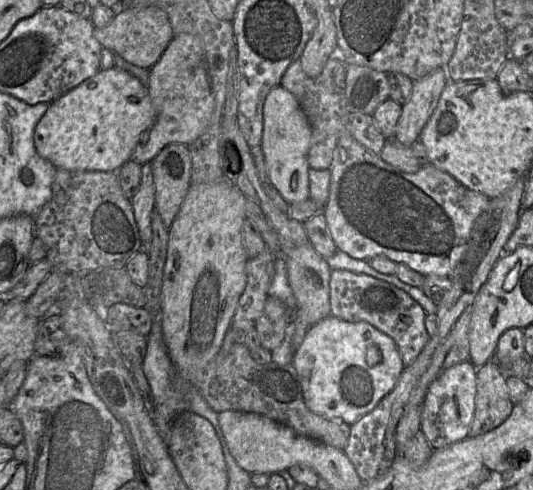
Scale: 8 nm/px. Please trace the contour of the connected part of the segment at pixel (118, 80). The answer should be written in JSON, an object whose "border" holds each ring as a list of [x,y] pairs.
{"border":[[[116,66],[101,69],[96,75],[50,103],[34,130],[37,153],[56,168],[71,173],[81,171],[117,172],[131,158],[142,134],[153,124],[155,110],[147,86],[137,77]]]}

